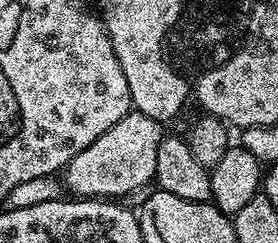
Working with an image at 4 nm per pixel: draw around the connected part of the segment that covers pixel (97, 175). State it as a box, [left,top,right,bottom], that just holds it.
[62,110,165,200]

